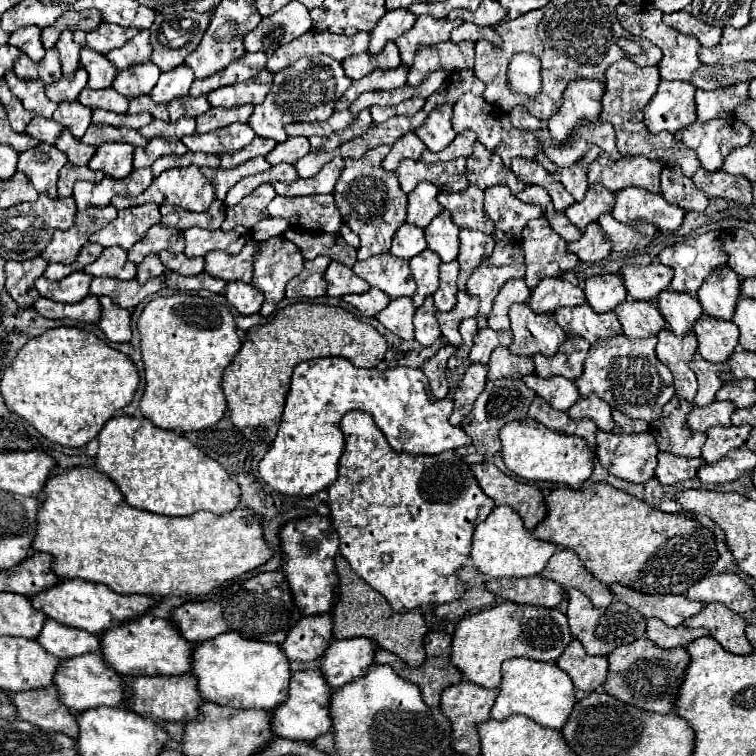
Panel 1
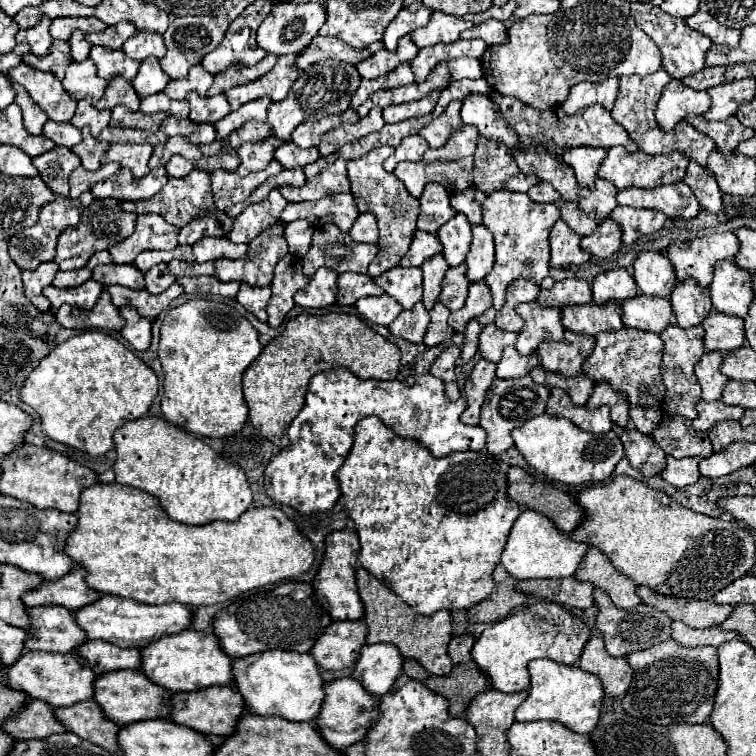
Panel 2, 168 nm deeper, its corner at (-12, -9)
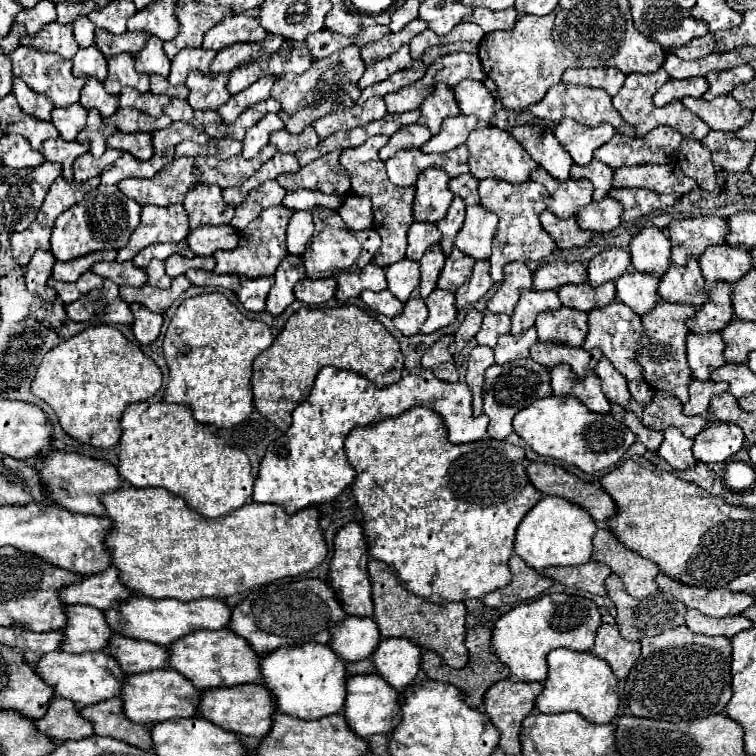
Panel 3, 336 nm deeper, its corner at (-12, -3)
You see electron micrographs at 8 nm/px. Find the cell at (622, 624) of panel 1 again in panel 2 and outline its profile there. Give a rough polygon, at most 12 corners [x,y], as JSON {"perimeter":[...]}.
{"perimeter":[[594,591],[608,655],[626,657],[670,639],[662,611],[640,603],[620,611]]}

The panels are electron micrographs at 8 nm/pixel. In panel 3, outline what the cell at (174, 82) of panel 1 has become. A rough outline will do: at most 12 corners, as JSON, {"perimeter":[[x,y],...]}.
{"perimeter":[[186,47],[172,59],[168,81],[186,83],[190,71],[210,71],[214,51]]}

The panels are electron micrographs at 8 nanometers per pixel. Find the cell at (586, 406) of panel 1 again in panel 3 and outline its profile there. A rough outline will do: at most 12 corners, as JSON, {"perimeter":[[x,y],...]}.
{"perimeter":[[606,357],[594,371],[604,395],[628,407],[628,381]]}

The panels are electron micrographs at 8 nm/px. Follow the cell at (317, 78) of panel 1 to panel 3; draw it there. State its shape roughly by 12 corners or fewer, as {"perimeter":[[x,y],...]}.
{"perimeter":[[348,45],[280,75],[272,97],[296,113],[324,97],[360,97],[366,65]]}

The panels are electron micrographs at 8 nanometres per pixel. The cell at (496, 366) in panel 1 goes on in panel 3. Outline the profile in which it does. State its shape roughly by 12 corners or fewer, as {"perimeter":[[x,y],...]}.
{"perimeter":[[534,327],[498,337],[496,363],[526,357],[538,341]]}

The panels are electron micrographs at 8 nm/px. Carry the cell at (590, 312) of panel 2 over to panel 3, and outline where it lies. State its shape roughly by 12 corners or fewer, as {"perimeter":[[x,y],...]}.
{"perimeter":[[612,281],[562,285],[558,297],[564,307],[590,311],[616,299]]}

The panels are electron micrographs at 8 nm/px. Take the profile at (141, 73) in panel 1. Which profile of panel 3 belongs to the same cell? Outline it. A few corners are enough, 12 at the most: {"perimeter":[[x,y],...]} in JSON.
{"perimeter":[[158,37],[136,55],[136,69],[168,77],[170,59]]}

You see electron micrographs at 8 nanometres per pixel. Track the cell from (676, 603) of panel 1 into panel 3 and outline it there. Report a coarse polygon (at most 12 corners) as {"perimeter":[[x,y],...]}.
{"perimeter":[[658,573],[662,591],[708,617],[740,615],[750,593],[692,587]]}

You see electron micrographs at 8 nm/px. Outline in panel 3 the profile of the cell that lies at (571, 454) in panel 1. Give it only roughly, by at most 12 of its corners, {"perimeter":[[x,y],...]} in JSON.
{"perimeter":[[572,395],[520,409],[514,431],[542,457],[612,469],[634,433]]}

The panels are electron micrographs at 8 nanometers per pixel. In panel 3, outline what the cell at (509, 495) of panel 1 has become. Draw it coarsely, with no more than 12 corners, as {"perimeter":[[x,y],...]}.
{"perimeter":[[530,463],[544,495],[582,505],[598,523],[616,515],[614,499],[554,463]]}

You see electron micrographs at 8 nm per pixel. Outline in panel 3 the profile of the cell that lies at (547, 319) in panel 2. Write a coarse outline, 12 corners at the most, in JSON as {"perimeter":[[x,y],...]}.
{"perimeter":[[524,291],[512,313],[518,337],[538,313],[560,309],[556,291]]}

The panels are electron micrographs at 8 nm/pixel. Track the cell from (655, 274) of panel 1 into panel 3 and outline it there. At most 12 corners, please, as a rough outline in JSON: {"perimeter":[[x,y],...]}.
{"perimeter":[[644,227],[630,241],[636,271],[662,275],[670,241],[658,227]]}

